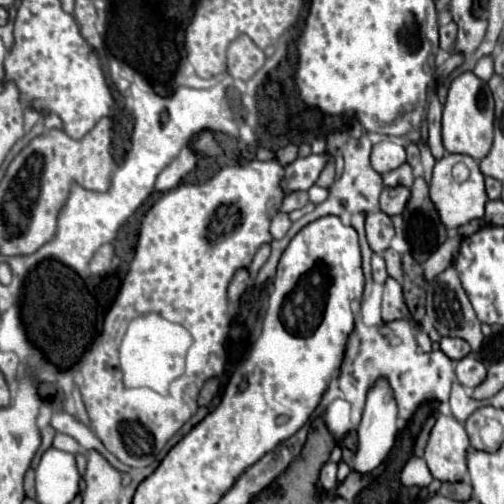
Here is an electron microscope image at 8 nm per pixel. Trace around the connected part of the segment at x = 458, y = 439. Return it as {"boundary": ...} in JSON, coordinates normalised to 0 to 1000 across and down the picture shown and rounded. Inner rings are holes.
{"boundary":[[[871,821],[843,889],[843,917],[871,956],[915,956],[927,940],[931,869],[923,849],[895,825]]]}

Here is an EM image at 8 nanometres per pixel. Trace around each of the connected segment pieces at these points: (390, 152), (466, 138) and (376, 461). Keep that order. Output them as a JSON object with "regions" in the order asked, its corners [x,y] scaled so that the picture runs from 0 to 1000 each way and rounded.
{"regions":[[[[760,274],[756,282],[748,282],[740,290],[736,302],[736,329],[740,337],[748,337],[752,345],[776,341],[784,333],[792,333],[796,325],[804,325],[804,290],[788,286],[780,278]]],[[[938,143],[911,147],[891,175],[887,198],[879,206],[879,290],[887,302],[927,306],[942,317],[966,310],[978,286],[978,187],[970,171],[950,159]]],[[[752,750],[728,778],[728,798],[724,798],[724,817],[720,817],[720,833],[716,833],[716,845],[708,853],[708,865],[712,865],[712,885],[708,885],[708,897],[700,905],[700,921],[696,929],[716,937],[716,940],[728,940],[736,933],[744,933],[772,901],[772,893],[780,889],[780,877],[784,877],[784,861],[788,861],[788,845],[784,845],[784,833],[788,833],[788,802],[784,802],[784,786],[780,786],[780,774],[772,766],[772,758],[764,750]]]]}

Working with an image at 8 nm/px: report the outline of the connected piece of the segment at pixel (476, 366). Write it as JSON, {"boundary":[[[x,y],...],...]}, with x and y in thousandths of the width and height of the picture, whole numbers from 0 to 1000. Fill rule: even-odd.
{"boundary":[[[923,706],[903,718],[903,742],[915,766],[923,766],[927,774],[938,774],[942,766],[950,766],[950,758],[958,758],[958,750],[966,746],[966,734],[938,706]]]}

